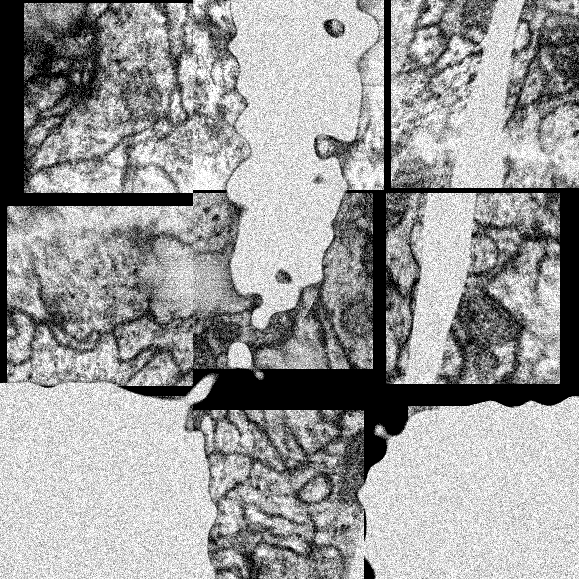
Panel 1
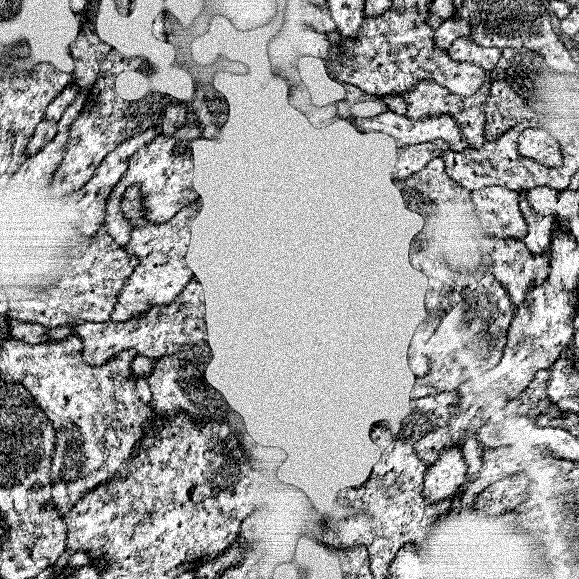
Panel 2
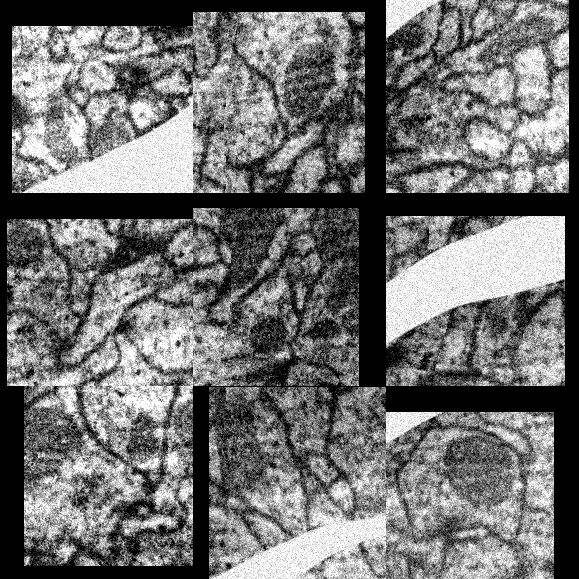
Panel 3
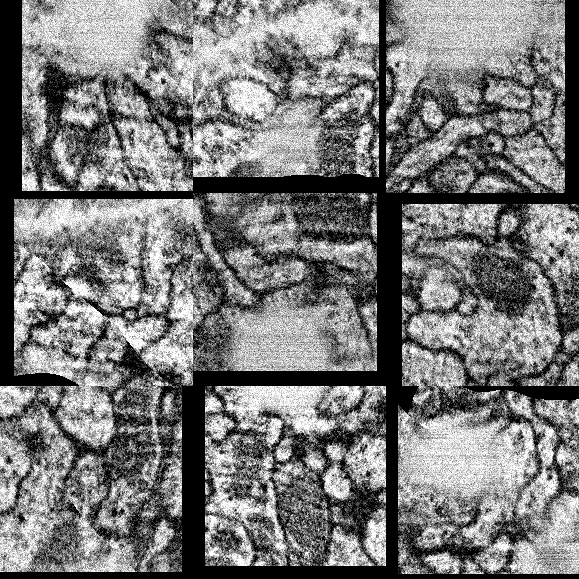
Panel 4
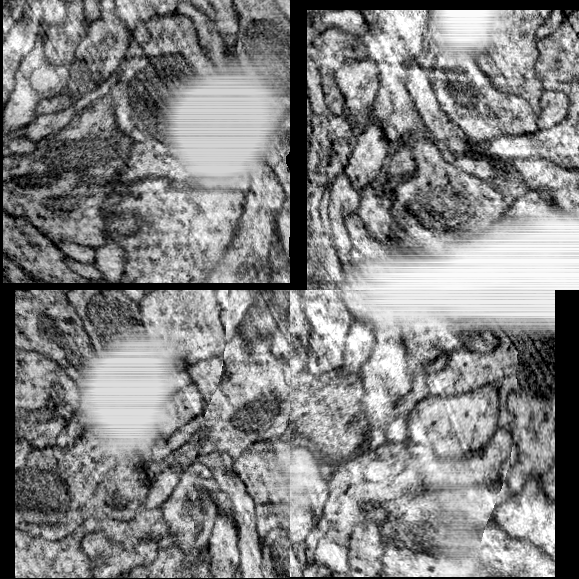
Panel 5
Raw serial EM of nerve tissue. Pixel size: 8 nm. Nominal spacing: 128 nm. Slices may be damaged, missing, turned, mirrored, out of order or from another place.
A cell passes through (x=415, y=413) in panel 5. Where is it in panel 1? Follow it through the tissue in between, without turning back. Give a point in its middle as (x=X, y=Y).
(x=456, y=91)

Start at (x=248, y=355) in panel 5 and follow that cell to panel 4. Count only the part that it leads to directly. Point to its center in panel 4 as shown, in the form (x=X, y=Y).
(x=37, y=559)

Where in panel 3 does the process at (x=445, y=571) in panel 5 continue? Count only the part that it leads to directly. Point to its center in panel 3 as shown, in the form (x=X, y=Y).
(x=175, y=83)

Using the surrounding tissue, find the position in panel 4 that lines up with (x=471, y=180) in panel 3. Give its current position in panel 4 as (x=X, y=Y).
(x=228, y=140)

